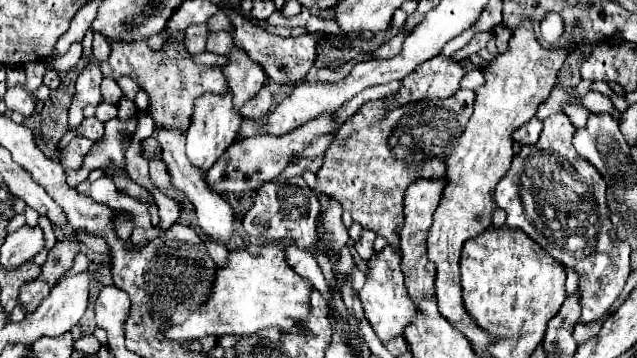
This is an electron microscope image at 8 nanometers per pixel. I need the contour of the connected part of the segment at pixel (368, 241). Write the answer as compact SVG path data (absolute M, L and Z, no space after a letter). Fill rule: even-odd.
M364 230L364 232L362 232L362 238L354 244L356 252L358 252L364 260L368 260L368 258L374 254L374 238L376 238L376 234L374 234L372 230Z

